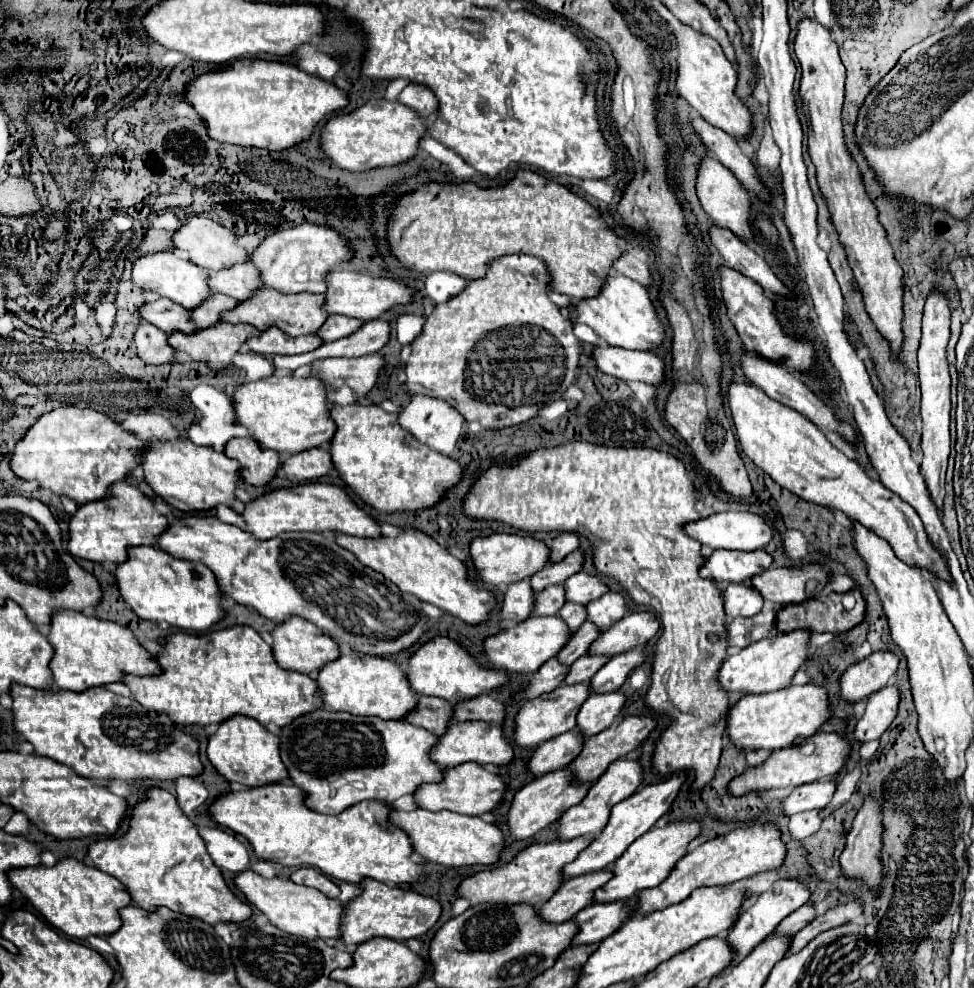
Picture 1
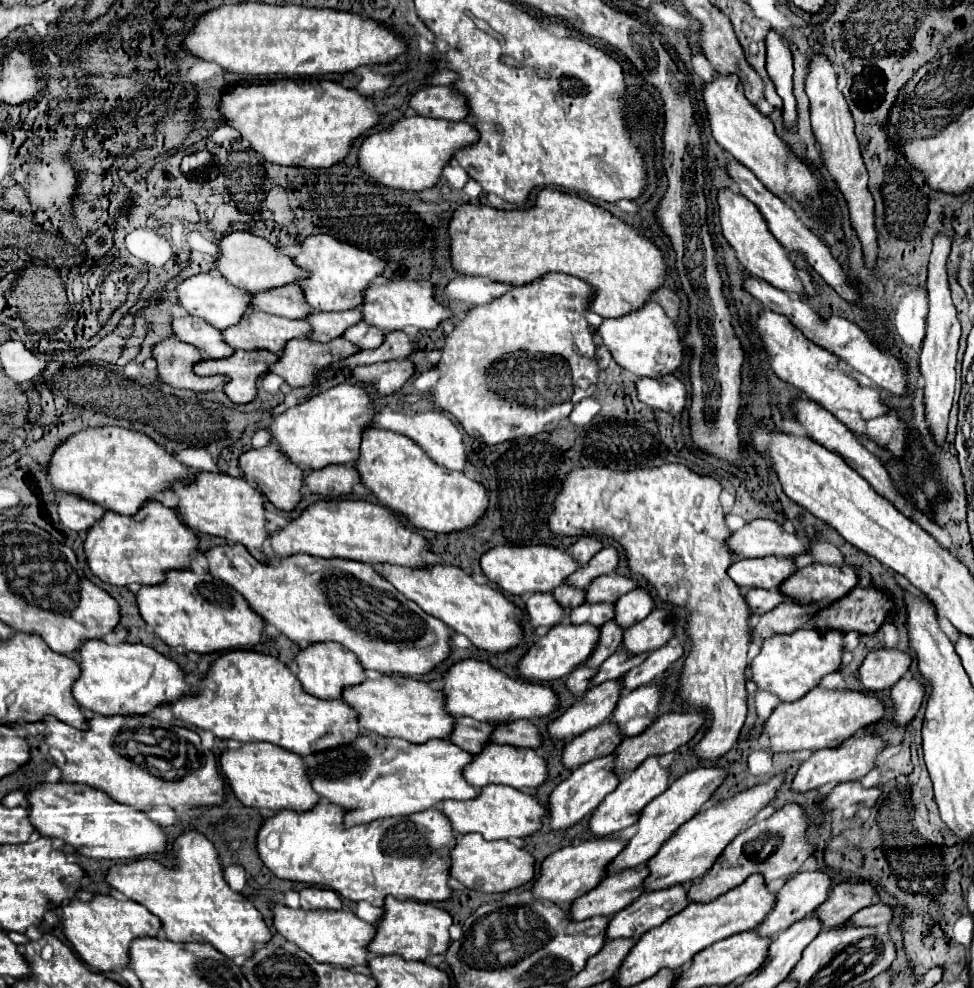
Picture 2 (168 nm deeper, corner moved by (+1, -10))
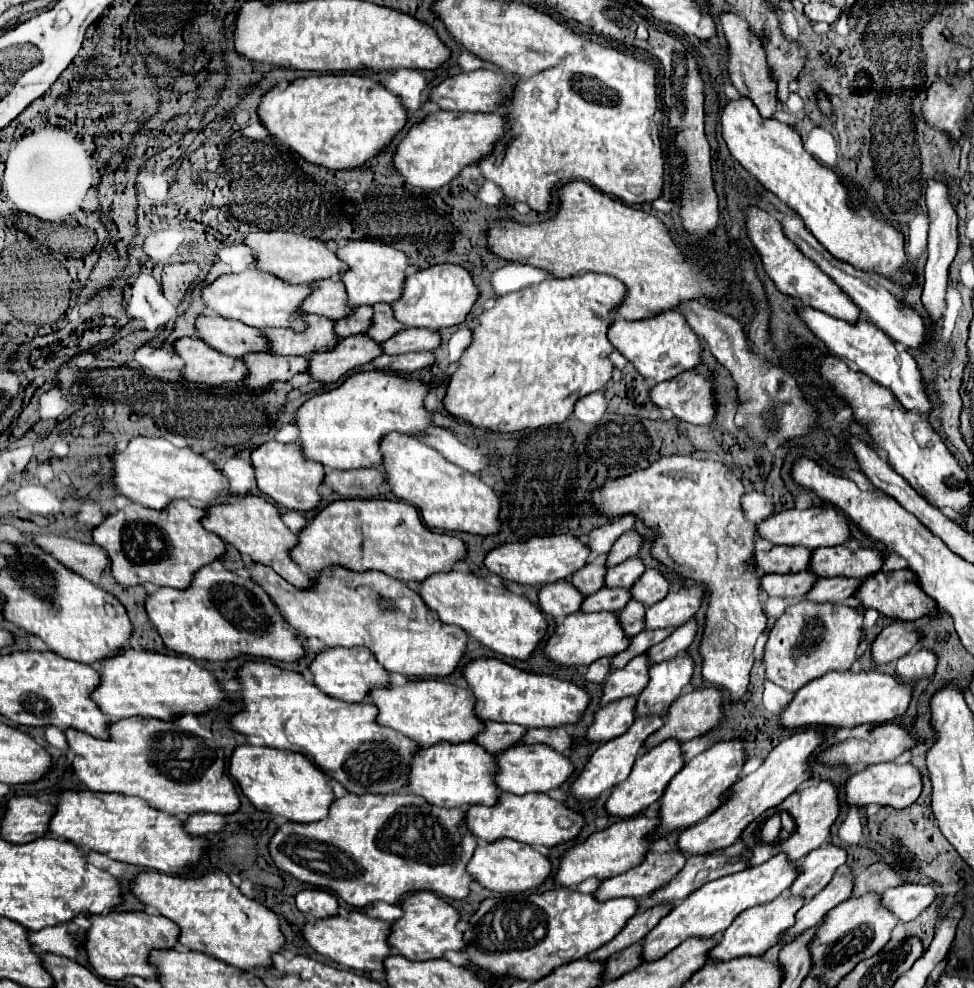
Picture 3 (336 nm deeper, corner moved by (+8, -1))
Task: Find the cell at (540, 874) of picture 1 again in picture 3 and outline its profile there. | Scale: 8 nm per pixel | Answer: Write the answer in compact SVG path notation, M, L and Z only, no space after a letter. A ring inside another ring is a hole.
M637 815L637 817L629 817L629 819L623 819L623 821L617 821L611 827L589 835L583 843L577 843L577 845L569 847L561 855L559 869L553 875L555 883L559 883L559 885L569 889L573 885L583 883L585 879L591 879L591 877L609 879L609 877L615 877L619 873L625 873L627 869L639 865L643 855L645 855L645 851L647 851L647 847L649 847L649 843L645 843L645 835L649 831L653 831L655 825L657 825L657 819L647 819L643 815Z

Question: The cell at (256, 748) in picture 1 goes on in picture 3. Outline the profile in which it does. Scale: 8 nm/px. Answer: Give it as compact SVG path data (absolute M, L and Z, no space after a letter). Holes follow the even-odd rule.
M241 745L233 749L229 759L229 775L257 809L297 823L321 821L335 799L331 787L327 785L325 773L315 763L305 759L305 755L289 755L289 751L277 751L273 747Z

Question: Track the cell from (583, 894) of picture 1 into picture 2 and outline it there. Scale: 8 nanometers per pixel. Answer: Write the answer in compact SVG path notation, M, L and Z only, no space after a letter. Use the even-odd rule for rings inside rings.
M626 868L622 872L610 874L592 892L574 900L570 908L572 920L586 920L592 916L614 916L628 904L644 894L644 880L648 878L648 868Z

